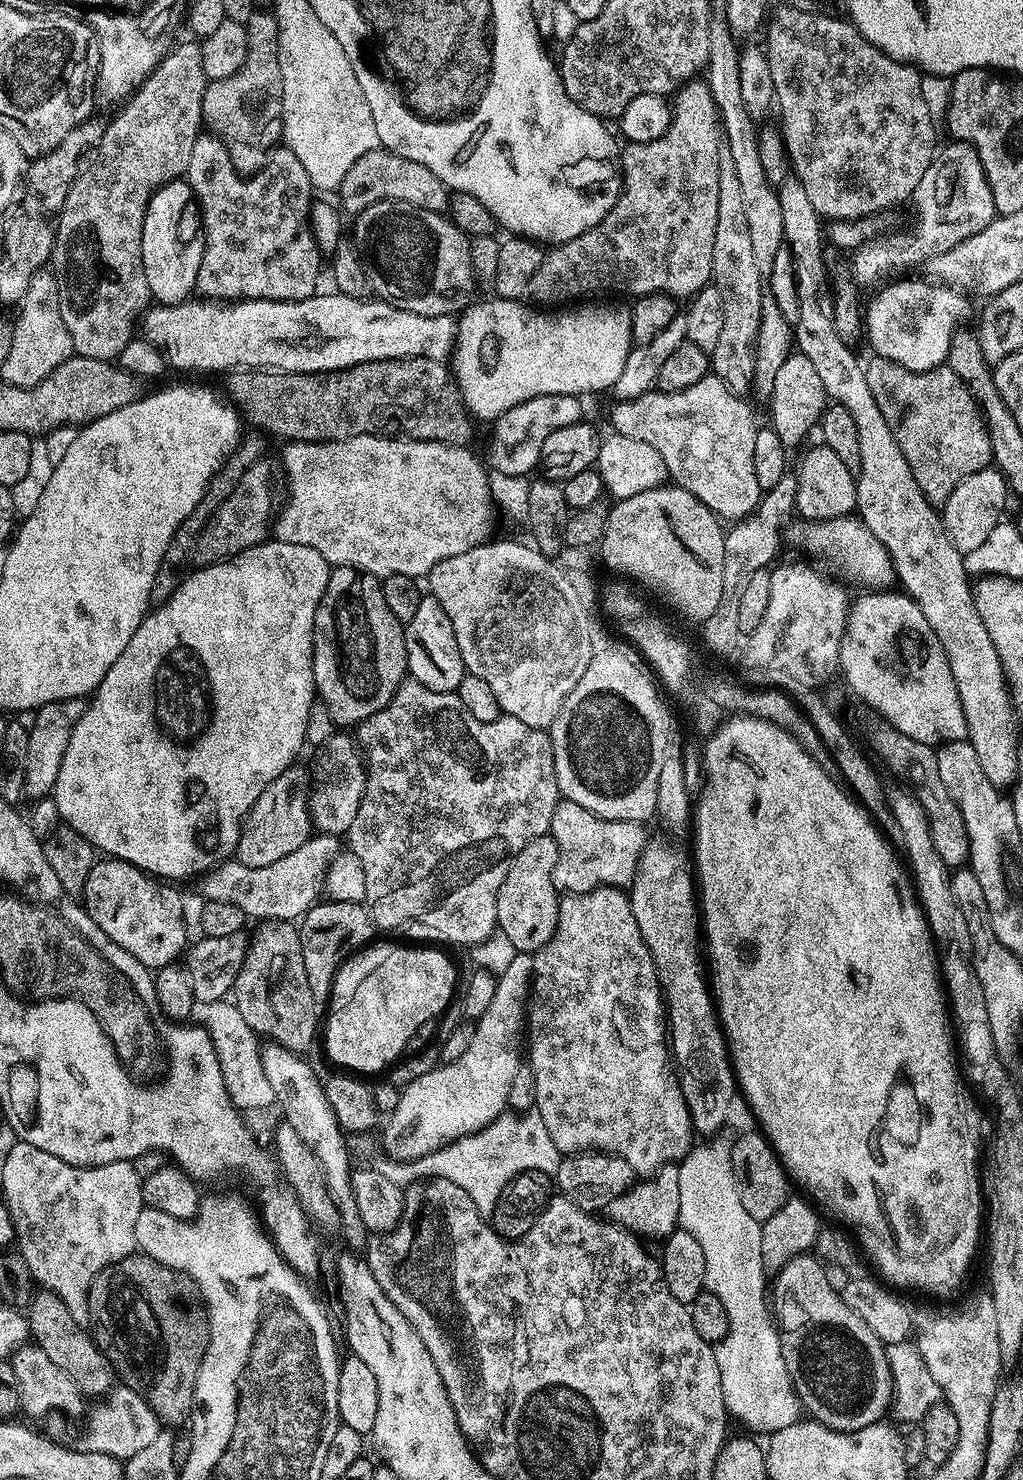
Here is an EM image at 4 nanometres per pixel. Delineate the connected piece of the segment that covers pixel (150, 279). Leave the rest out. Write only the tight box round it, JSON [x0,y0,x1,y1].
[142,179,204,305]

